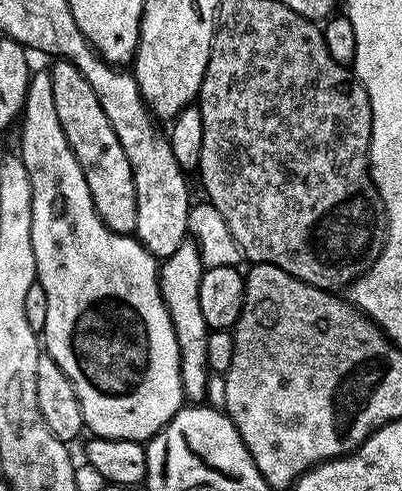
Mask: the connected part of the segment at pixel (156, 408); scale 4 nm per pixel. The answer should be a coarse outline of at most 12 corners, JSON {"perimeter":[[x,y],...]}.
{"perimeter":[[36,69],[41,346],[97,438],[185,405],[160,263],[101,220]]}

